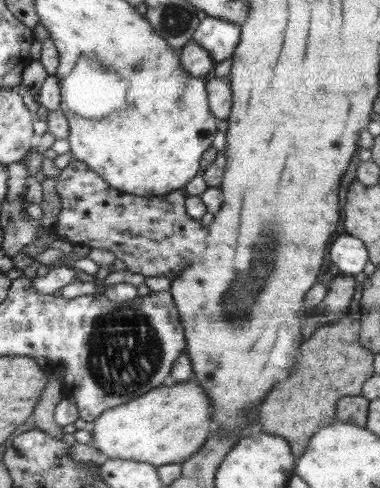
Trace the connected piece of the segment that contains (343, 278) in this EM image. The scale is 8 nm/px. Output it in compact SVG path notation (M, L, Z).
M339 274L331 281L324 302L322 302L326 306L326 314L316 314L316 316L308 318L308 338L320 326L326 326L328 322L344 318L344 316L350 314L348 306L352 302L354 286L356 286L354 277L350 274Z

